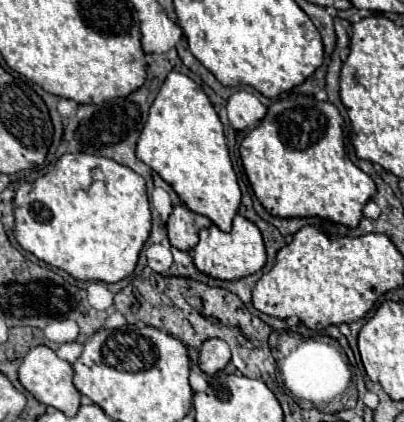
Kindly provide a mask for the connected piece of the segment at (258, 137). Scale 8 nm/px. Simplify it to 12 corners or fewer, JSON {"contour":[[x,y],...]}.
{"contour":[[290,92],[240,144],[280,218],[350,228],[376,184],[332,102]]}

